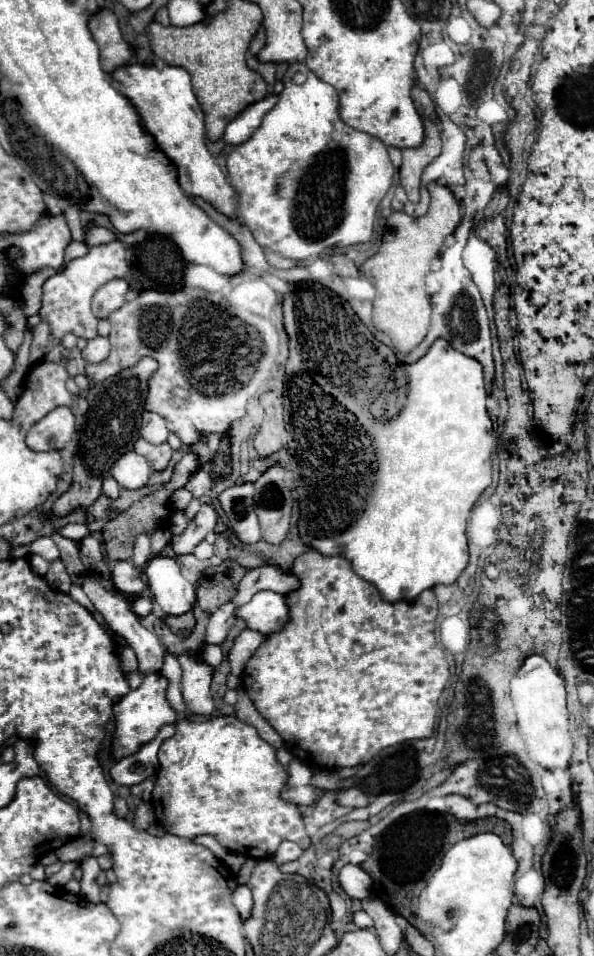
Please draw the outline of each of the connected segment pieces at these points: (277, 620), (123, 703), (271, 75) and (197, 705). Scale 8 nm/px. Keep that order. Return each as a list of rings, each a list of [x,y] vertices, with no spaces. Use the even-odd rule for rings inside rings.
[[[257,592],[245,606],[237,610],[237,616],[241,616],[251,630],[273,634],[279,632],[289,622],[289,608],[285,602],[285,596],[277,592]]]
[[[149,674],[143,678],[143,684],[137,690],[131,690],[129,694],[125,694],[115,706],[113,706],[113,716],[115,716],[115,738],[113,738],[113,756],[125,758],[135,754],[143,744],[147,744],[149,740],[153,740],[159,732],[161,726],[165,724],[175,724],[177,714],[173,712],[173,708],[169,706],[169,702],[165,700],[165,688],[167,688],[167,680],[161,674]]]
[[[263,62],[261,68],[255,68],[255,70],[265,78],[265,82],[267,82],[269,86],[275,84],[275,64],[273,64],[273,62]]]
[[[191,654],[179,656],[179,664],[183,668],[183,700],[187,708],[193,714],[209,716],[215,708],[211,696],[211,682],[215,668]]]

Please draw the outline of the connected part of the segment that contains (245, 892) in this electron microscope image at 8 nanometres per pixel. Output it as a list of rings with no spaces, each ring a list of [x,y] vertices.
[[[239,886],[233,894],[233,904],[239,908],[239,910],[249,910],[253,900],[251,900],[251,890],[247,886]]]

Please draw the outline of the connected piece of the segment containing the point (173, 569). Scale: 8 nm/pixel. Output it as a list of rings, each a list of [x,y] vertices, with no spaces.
[[[151,556],[143,568],[151,594],[165,614],[185,614],[195,606],[195,586],[183,578],[175,558]]]

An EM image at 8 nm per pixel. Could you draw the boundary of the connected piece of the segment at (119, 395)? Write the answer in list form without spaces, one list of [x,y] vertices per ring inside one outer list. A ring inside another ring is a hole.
[[[141,358],[135,366],[131,368],[125,368],[121,370],[119,374],[115,376],[109,376],[105,378],[103,382],[97,382],[93,384],[85,398],[89,402],[89,410],[87,410],[87,420],[83,424],[83,428],[79,430],[79,446],[77,446],[77,452],[75,452],[75,464],[73,464],[73,482],[71,482],[71,488],[59,496],[55,502],[53,502],[53,514],[57,516],[65,516],[69,510],[73,508],[87,508],[91,506],[99,496],[101,496],[101,484],[107,476],[111,476],[111,468],[113,464],[125,454],[125,452],[131,452],[133,450],[133,444],[137,442],[139,438],[139,428],[141,428],[141,414],[145,412],[145,394],[149,390],[149,378],[153,376],[153,372],[157,370],[157,362],[153,358]]]

